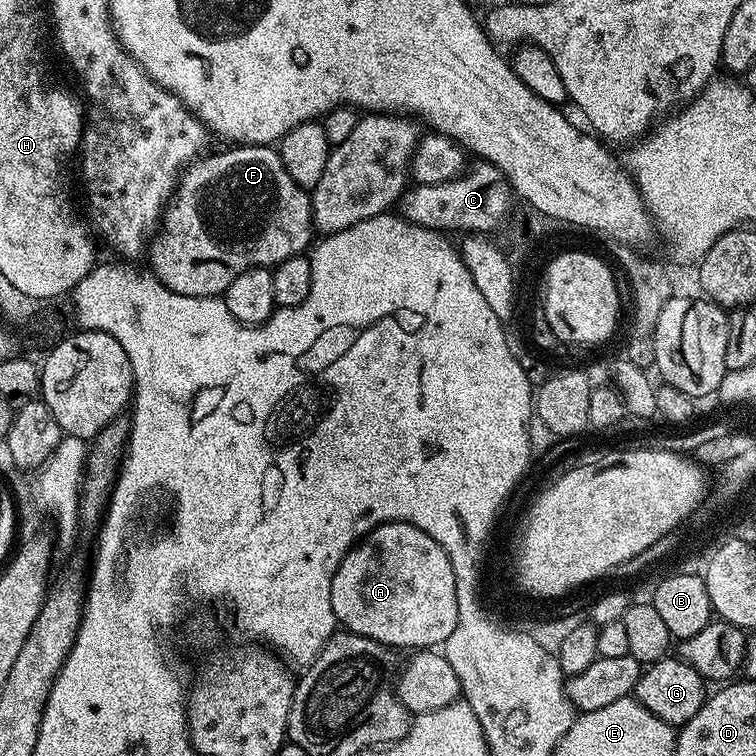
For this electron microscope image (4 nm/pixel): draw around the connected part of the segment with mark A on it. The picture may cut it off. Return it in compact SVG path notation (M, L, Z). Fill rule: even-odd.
M406 522L380 524L351 548L332 579L330 602L337 621L347 631L387 644L393 650L435 649L443 646L458 626L458 598L450 558L430 534Z

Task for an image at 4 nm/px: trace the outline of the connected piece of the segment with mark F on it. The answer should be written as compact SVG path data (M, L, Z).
M263 144L229 148L232 148L229 152L213 151L193 160L180 173L176 191L164 210L162 227L147 249L146 261L152 267L149 268L151 275L178 294L223 297L238 274L251 268L271 270L286 262L286 258L307 253L313 243L311 195L290 178L286 166L282 166L279 151Z

